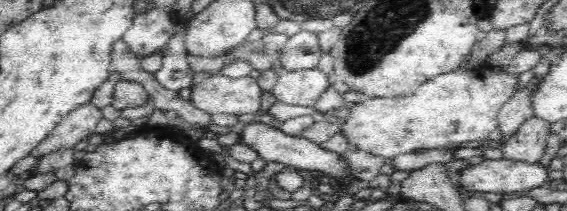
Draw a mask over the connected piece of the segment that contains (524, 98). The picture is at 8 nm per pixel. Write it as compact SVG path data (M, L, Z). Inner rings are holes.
M531 87L518 91L504 105L497 116L498 128L501 133L499 141L502 145L514 138L519 128L533 118L532 107L528 106L528 96L532 93Z

